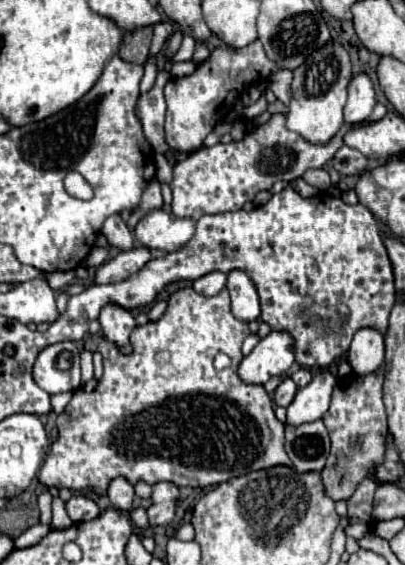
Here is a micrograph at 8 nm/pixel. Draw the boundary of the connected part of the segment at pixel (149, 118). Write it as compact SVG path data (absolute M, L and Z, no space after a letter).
M163 69L157 73L155 85L151 91L143 93L137 101L137 117L143 125L143 135L153 147L155 153L165 153L167 143L163 139L163 119L165 119L165 99L163 99L163 87L171 79L169 71Z

